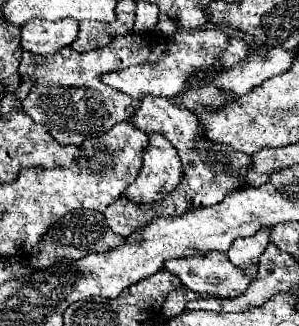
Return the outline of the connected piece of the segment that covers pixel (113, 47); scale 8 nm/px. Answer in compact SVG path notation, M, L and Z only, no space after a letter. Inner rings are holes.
M125 34L115 36L111 44L91 50L91 52L75 52L71 46L61 48L55 56L33 56L31 52L21 54L19 76L33 76L35 86L23 100L23 112L31 116L37 124L47 126L49 134L61 144L81 146L89 138L97 138L111 130L115 124L131 118L135 108L139 106L137 98L121 94L111 86L105 86L99 76L105 72L121 70L133 64L155 62L163 56L167 42L153 34Z

